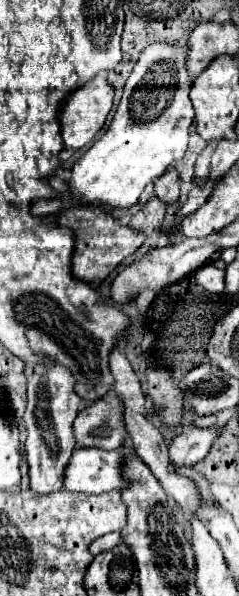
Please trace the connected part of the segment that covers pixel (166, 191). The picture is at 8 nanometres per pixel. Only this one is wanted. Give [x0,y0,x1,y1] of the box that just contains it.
[156,170,180,204]

